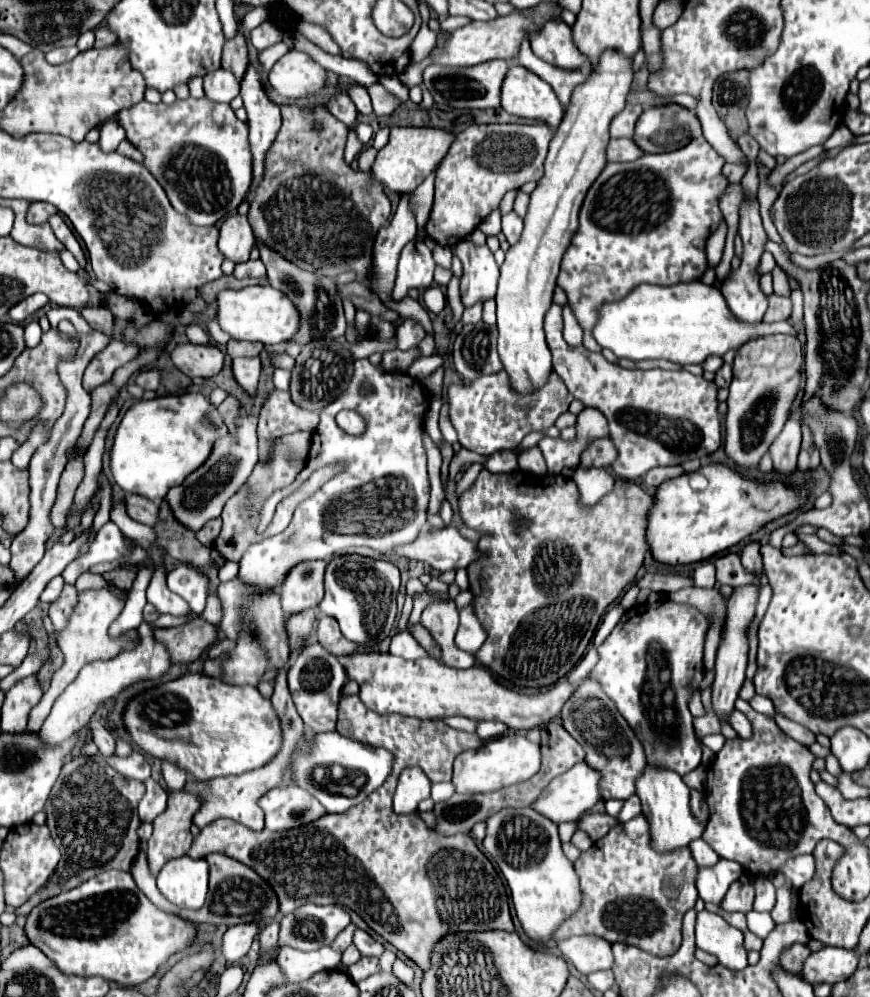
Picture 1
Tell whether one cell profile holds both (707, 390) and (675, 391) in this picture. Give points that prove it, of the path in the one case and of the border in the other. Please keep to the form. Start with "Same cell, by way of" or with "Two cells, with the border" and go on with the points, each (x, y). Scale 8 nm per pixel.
Same cell, by way of (691, 391)

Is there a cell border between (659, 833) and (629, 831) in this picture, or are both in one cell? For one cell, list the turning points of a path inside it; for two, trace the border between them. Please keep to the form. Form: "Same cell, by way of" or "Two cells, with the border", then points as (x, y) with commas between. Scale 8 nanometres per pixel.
Two cells, with the border (641, 813), (647, 818), (651, 849), (654, 849), (655, 853), (673, 853), (688, 847)

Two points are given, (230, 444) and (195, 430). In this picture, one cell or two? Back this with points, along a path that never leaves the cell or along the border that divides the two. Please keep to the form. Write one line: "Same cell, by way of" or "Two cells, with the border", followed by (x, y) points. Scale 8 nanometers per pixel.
Two cells, with the border (191, 471), (197, 470), (207, 460), (207, 455), (210, 455), (215, 441), (226, 435), (227, 431), (230, 430)

